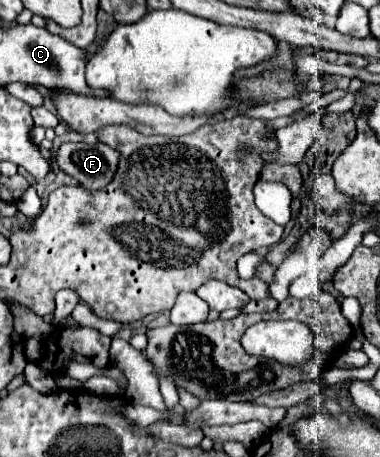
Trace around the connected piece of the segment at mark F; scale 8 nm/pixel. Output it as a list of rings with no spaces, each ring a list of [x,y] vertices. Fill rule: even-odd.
[[[66,142],[54,154],[54,164],[88,190],[104,190],[118,170],[118,160],[120,154],[102,142]]]

